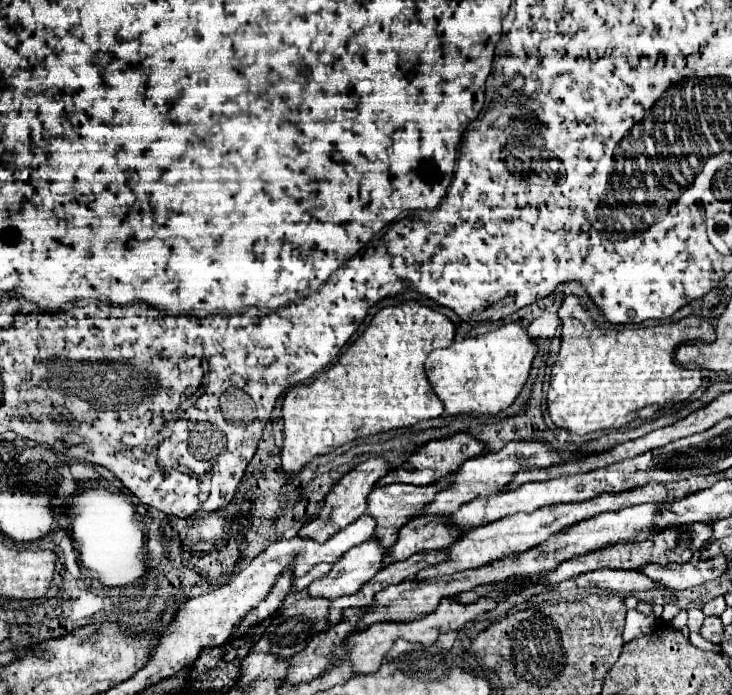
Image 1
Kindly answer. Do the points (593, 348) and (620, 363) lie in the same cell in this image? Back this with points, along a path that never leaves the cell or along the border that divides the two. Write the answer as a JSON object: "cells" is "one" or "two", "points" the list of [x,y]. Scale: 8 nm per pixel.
{"cells":"one","points":[[615,349]]}

